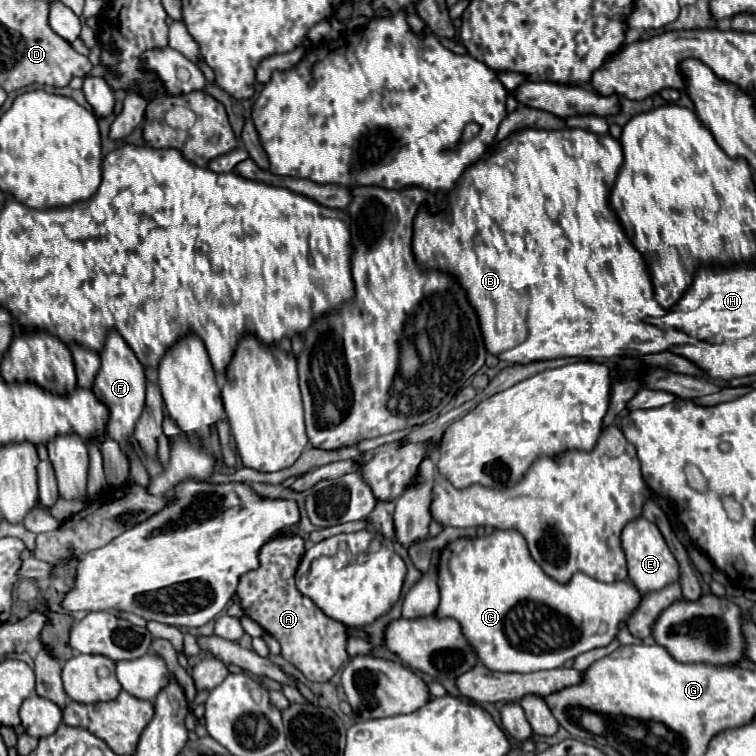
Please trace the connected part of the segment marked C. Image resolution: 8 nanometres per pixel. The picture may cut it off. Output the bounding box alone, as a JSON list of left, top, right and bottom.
[435,529,641,673]

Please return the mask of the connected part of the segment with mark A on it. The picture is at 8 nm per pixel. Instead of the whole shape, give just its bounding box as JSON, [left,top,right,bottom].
[237,531,349,683]

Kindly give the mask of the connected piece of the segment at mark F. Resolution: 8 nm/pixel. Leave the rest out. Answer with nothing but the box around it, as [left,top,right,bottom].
[93,331,145,441]

